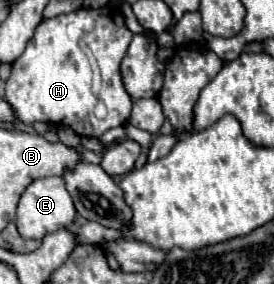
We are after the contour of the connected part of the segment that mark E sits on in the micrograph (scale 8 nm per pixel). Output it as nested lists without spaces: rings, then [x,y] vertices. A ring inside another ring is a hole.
[[[63,177],[35,179],[25,189],[17,205],[17,229],[25,239],[43,239],[47,233],[69,227],[73,219],[75,219],[75,207],[73,207],[73,199],[69,197],[69,191],[65,189]]]

